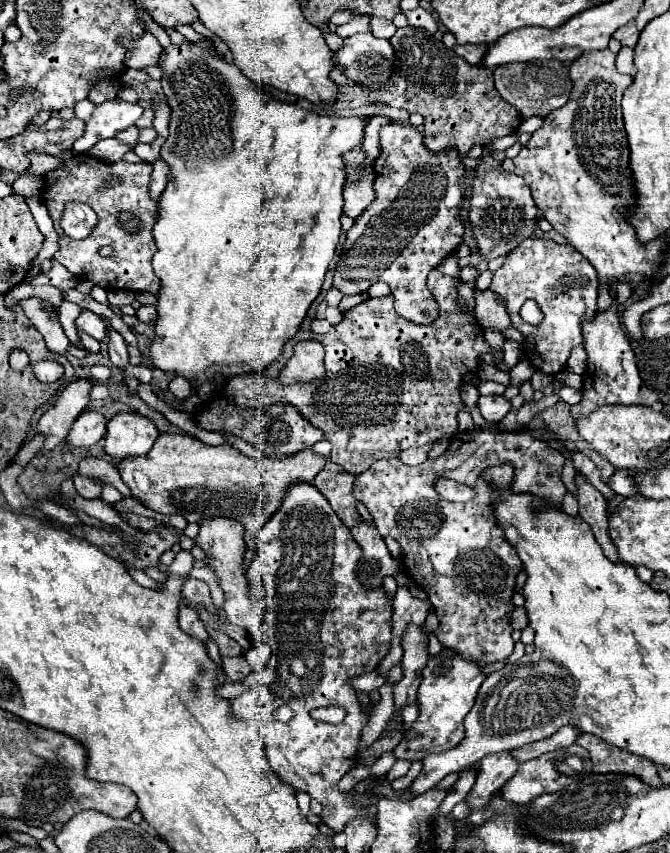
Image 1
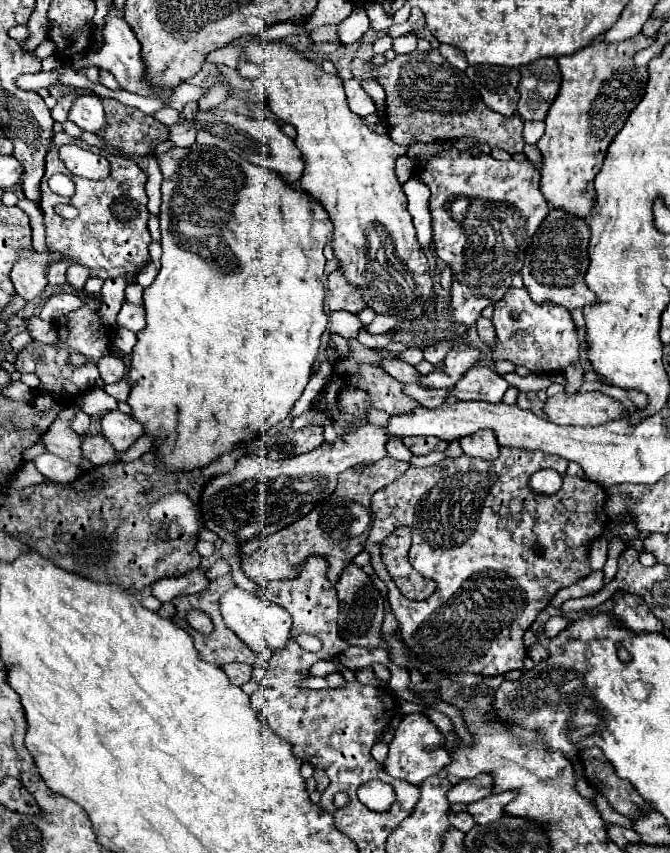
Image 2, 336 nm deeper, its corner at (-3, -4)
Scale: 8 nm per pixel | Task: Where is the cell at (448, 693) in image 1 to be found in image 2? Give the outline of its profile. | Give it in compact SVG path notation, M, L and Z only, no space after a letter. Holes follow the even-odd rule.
M412 712L412 714L406 714L404 720L400 722L400 726L396 728L384 768L394 778L402 778L406 782L420 784L424 778L444 770L448 766L448 762L452 762L452 760L450 760L448 750L444 748L444 736L442 736L440 728L434 726L424 712Z

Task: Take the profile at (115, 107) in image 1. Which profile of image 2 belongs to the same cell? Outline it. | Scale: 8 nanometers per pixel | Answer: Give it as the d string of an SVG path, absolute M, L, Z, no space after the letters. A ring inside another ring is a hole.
M78 96L72 102L68 120L88 132L100 132L106 126L106 114L98 96Z

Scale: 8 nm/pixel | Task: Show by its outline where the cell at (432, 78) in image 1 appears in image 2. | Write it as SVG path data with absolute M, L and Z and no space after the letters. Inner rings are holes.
M438 50L396 54L394 60L382 66L370 66L370 78L378 80L386 90L386 122L388 134L400 146L410 146L416 142L438 142L438 140L458 140L472 138L478 144L488 144L490 148L502 148L510 154L522 152L522 118L518 114L504 116L488 110L478 90L472 86L470 78L454 68Z

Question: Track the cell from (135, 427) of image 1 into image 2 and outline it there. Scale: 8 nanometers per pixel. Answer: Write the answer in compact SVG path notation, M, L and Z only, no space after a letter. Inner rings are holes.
M114 410L102 418L102 434L116 450L124 452L144 434L144 426L140 426L140 422L136 422L130 414Z

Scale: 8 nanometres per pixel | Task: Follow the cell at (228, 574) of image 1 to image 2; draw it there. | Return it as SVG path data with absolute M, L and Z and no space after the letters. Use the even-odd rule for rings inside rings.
M232 586L230 590L226 590L226 594L220 600L220 610L222 610L222 618L226 622L226 626L230 630L236 632L236 636L240 640L244 640L254 652L260 650L260 646L268 646L270 650L276 648L284 648L286 640L290 638L290 626L292 626L292 618L288 616L288 612L282 606L274 606L272 602L264 602L258 596L254 596L252 592L242 590L240 586Z

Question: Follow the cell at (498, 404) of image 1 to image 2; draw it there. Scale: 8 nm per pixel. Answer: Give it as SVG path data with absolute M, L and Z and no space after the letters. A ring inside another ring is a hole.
M478 430L476 434L470 434L468 438L460 440L460 446L464 454L484 458L484 460L494 460L498 456L498 442L492 430Z

